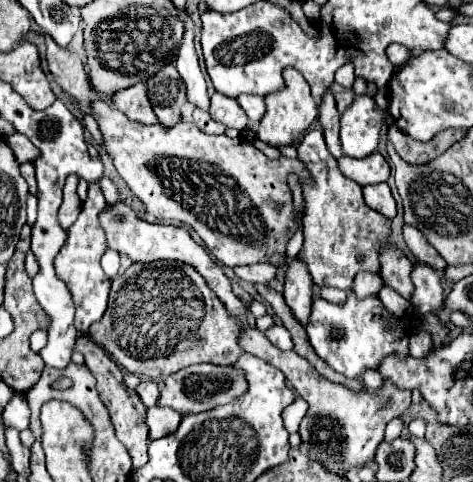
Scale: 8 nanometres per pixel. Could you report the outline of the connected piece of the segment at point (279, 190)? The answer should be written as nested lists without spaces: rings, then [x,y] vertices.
[[[103,100],[91,102],[91,110],[97,116],[103,146],[111,156],[119,176],[145,204],[147,212],[161,220],[179,220],[191,226],[201,236],[207,250],[227,268],[247,266],[253,262],[269,262],[279,270],[287,264],[287,242],[301,228],[303,218],[303,210],[295,212],[293,208],[293,194],[287,178],[289,174],[295,174],[301,188],[313,186],[313,176],[309,170],[305,170],[301,160],[291,160],[285,156],[279,160],[269,160],[245,138],[239,136],[231,140],[225,134],[205,134],[193,122],[179,122],[173,128],[163,128],[161,124],[143,126],[139,122],[131,122],[119,110],[109,108],[109,104]]]

